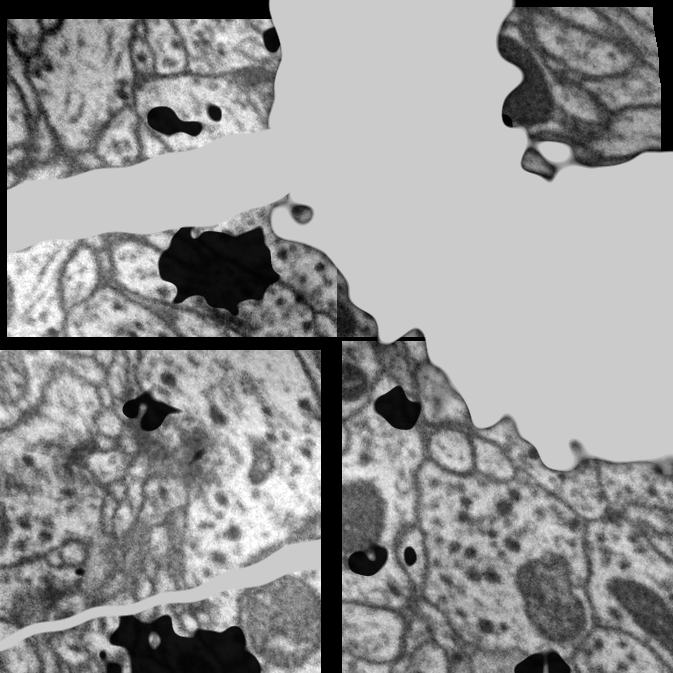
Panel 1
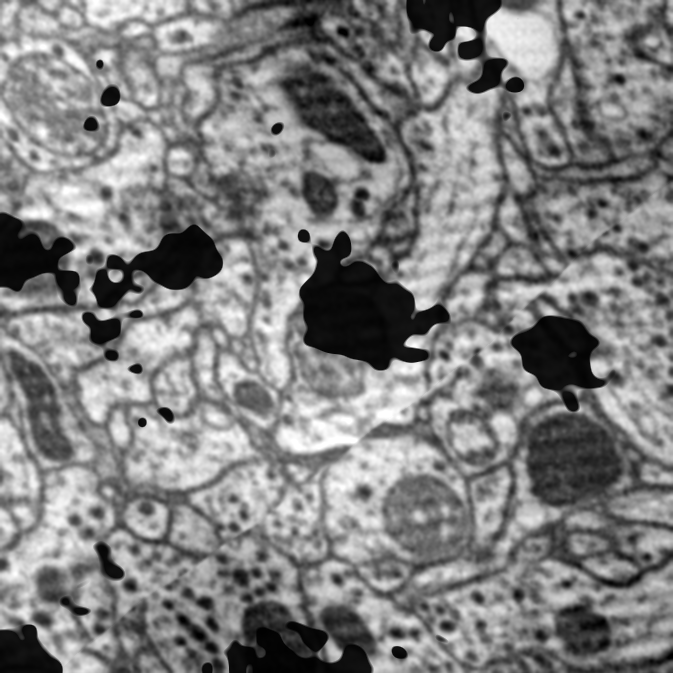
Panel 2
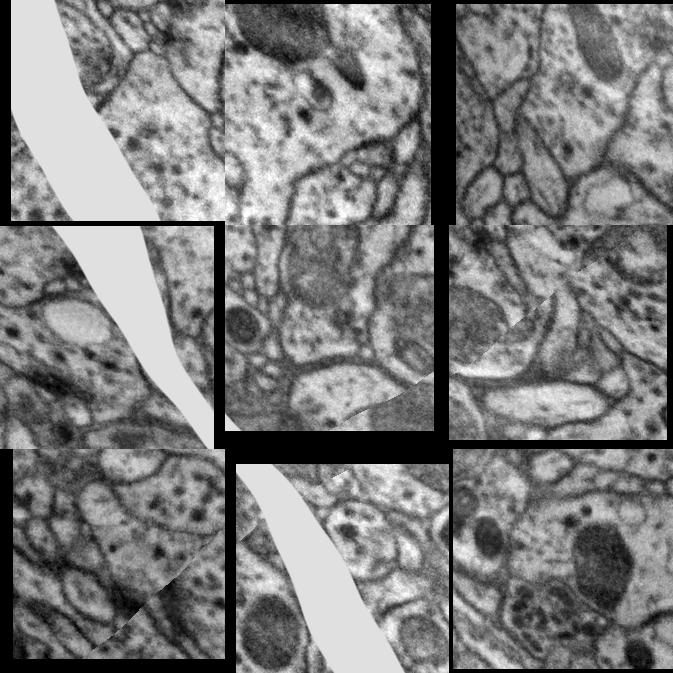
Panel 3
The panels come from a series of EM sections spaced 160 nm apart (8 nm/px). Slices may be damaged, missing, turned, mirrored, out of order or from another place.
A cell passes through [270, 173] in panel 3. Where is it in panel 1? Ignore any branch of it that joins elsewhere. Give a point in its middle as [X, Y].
[264, 459]

